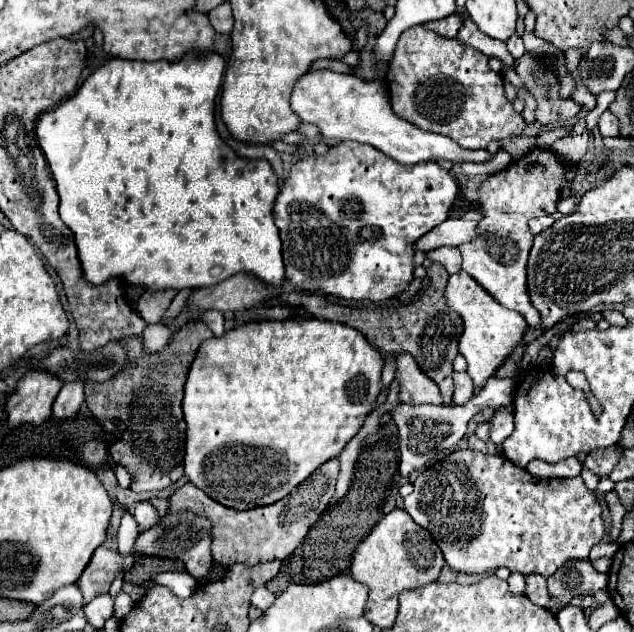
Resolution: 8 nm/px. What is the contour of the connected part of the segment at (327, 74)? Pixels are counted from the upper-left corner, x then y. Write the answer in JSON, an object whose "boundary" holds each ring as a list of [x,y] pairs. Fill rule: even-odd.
{"boundary":[[[309,69],[303,77],[299,77],[299,81],[295,81],[289,103],[295,115],[303,123],[317,125],[325,139],[335,139],[335,141],[351,139],[351,141],[367,143],[387,153],[399,163],[415,165],[415,163],[439,161],[439,159],[445,159],[451,163],[465,163],[465,161],[483,163],[491,157],[491,153],[485,149],[477,149],[477,151],[463,149],[461,145],[455,145],[451,137],[423,131],[413,123],[409,123],[407,119],[401,119],[399,115],[395,115],[395,111],[389,105],[385,83],[379,77],[373,81],[365,81],[355,75],[337,73],[331,69]]]}

